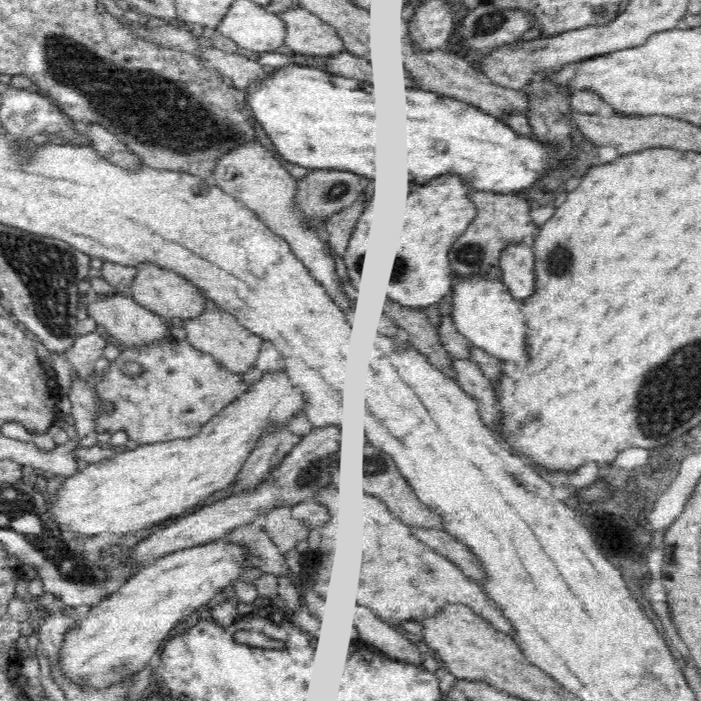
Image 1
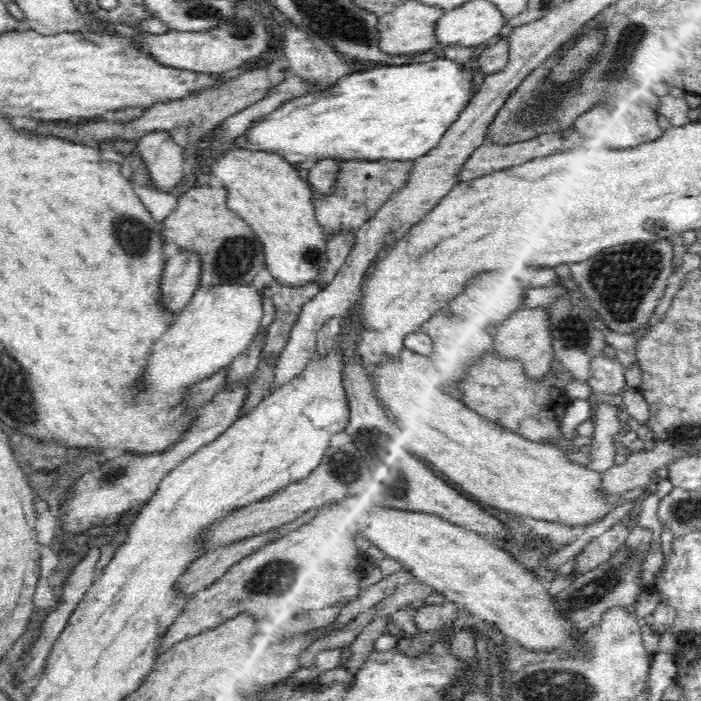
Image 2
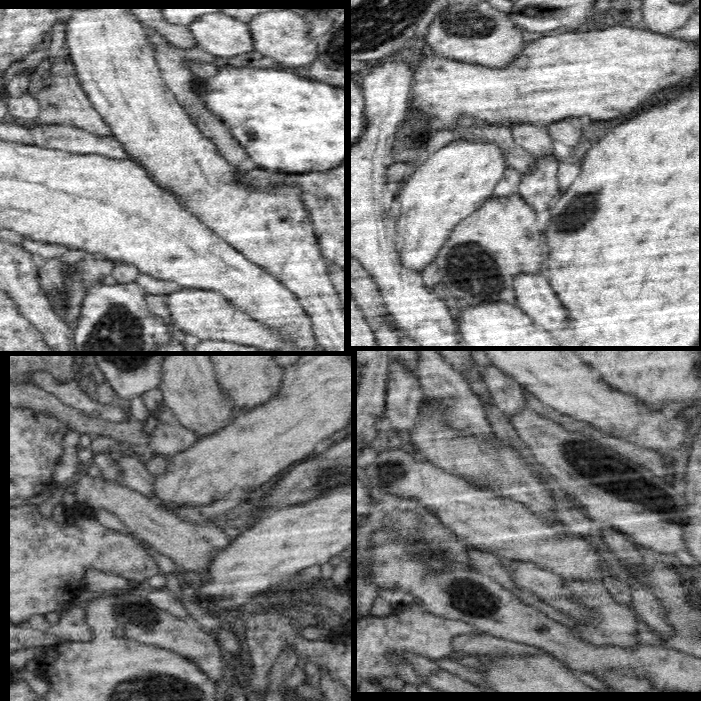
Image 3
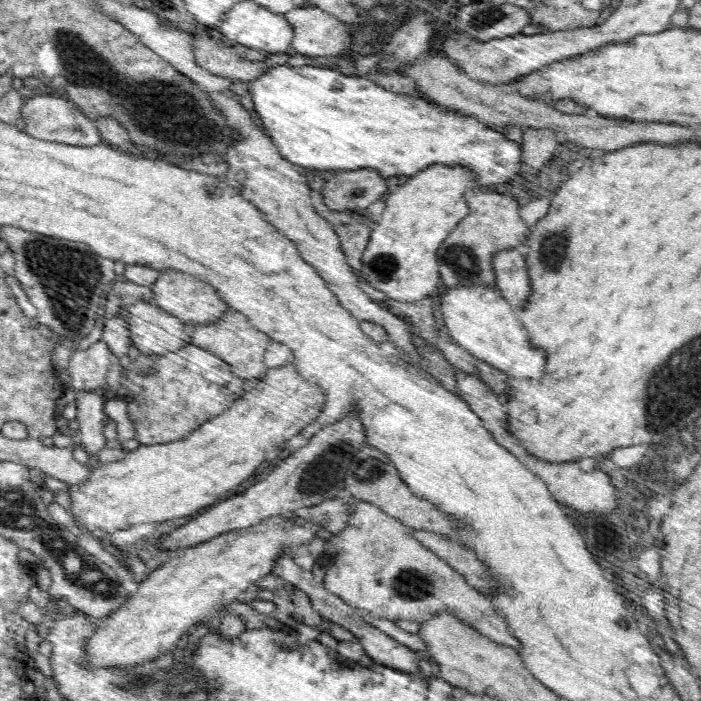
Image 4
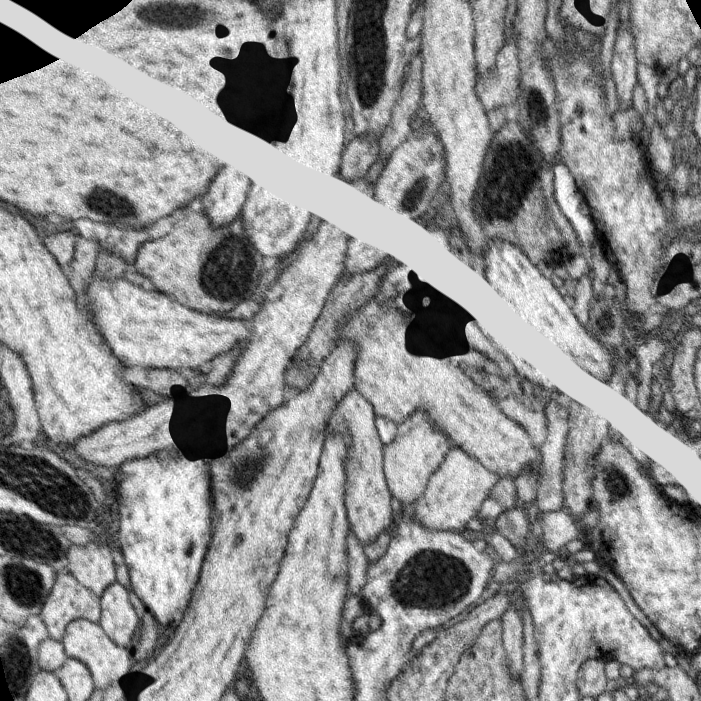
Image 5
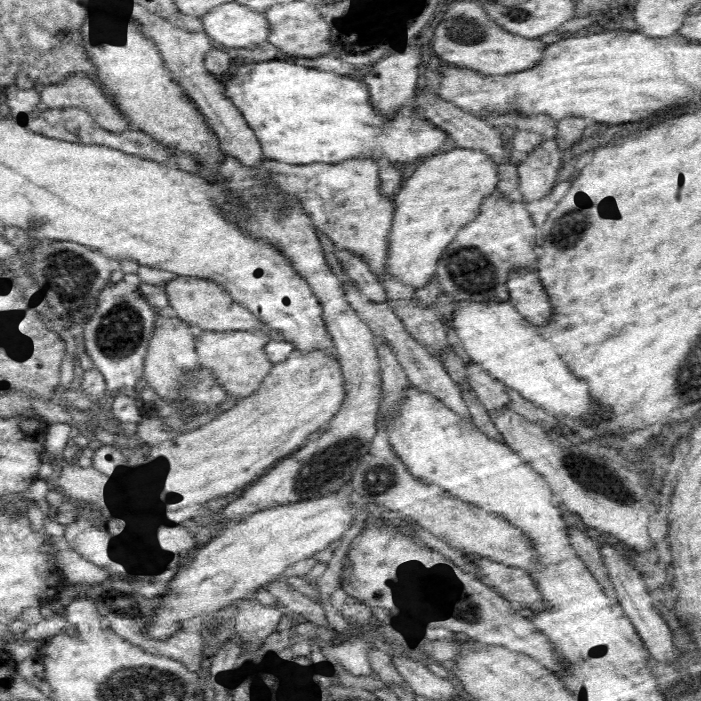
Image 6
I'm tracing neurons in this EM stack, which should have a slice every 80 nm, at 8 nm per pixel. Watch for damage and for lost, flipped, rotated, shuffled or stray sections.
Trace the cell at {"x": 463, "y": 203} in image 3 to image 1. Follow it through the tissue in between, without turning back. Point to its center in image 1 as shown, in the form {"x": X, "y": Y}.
{"x": 410, "y": 263}

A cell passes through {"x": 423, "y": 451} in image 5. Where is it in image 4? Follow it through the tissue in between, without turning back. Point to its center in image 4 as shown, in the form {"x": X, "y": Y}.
{"x": 232, "y": 336}

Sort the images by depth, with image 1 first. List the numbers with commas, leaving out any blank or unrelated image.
1, 4, 2, 6, 3, 5

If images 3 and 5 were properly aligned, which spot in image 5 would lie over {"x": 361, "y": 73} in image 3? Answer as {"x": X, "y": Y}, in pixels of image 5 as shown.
{"x": 95, "y": 477}

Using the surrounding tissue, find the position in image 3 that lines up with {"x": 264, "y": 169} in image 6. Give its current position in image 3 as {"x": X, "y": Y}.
{"x": 257, "y": 178}

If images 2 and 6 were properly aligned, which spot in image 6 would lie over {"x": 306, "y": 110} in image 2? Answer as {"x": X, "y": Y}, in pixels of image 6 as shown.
{"x": 401, "y": 115}

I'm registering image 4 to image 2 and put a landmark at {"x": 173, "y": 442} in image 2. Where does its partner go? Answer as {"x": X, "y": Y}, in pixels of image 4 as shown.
{"x": 540, "y": 444}

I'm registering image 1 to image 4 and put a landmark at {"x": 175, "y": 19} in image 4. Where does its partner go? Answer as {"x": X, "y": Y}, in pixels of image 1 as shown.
{"x": 162, "y": 18}

